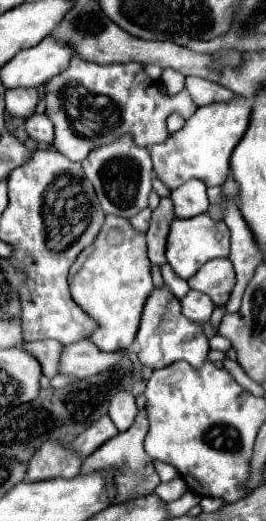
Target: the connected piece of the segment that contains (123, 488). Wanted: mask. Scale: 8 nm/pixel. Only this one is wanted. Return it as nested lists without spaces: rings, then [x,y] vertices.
[[[143,409],[137,413],[135,423],[129,427],[129,431],[119,433],[113,439],[109,439],[107,443],[103,443],[103,447],[99,447],[95,453],[91,453],[81,467],[81,473],[91,473],[91,471],[107,469],[107,467],[115,467],[115,485],[117,485],[115,503],[123,503],[123,501],[131,501],[131,499],[137,499],[141,495],[147,495],[149,493],[149,481],[151,481],[151,493],[161,483],[159,475],[153,467],[153,459],[145,453],[145,447],[143,447],[147,429],[149,429],[149,421],[147,421],[145,409]]]

